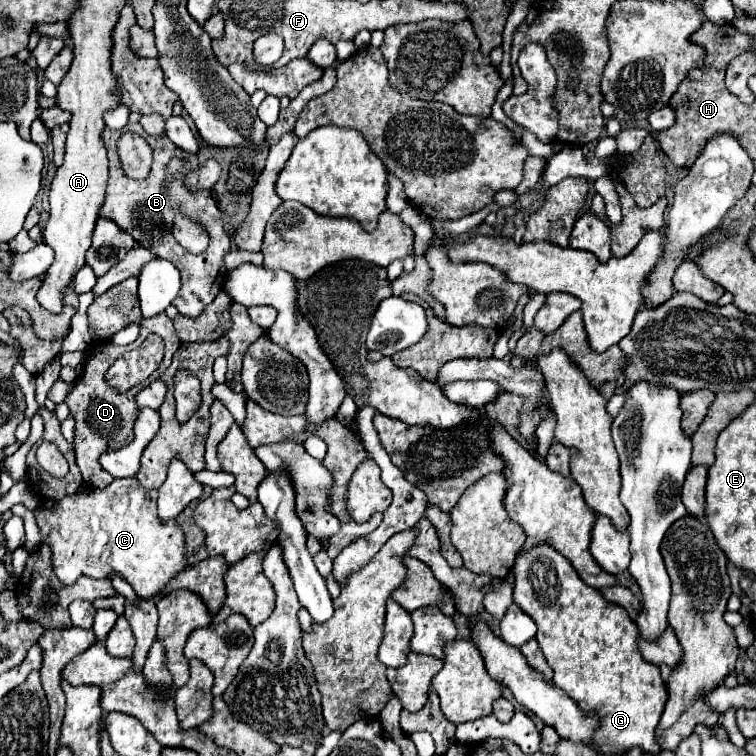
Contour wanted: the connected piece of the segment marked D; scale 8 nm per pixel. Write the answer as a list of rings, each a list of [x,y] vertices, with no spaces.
[[[160,313],[156,317],[143,319],[141,321],[141,330],[138,339],[129,345],[106,345],[102,353],[94,355],[86,367],[84,367],[84,373],[76,379],[74,383],[74,389],[68,393],[66,397],[66,405],[70,407],[70,415],[74,415],[76,419],[76,435],[74,435],[74,453],[76,453],[76,463],[82,471],[82,477],[84,477],[84,483],[86,485],[92,485],[96,489],[104,489],[106,485],[110,485],[110,481],[114,479],[108,471],[104,471],[98,463],[98,457],[106,451],[114,451],[114,449],[120,449],[124,445],[128,445],[132,439],[134,439],[134,433],[132,433],[132,425],[138,417],[138,405],[134,401],[134,395],[144,389],[146,385],[136,385],[132,387],[128,393],[116,393],[112,387],[106,385],[104,381],[104,373],[108,371],[108,367],[124,353],[138,348],[145,340],[145,338],[151,334],[156,333],[164,339],[165,351],[164,357],[160,364],[160,367],[154,371],[148,378],[147,384],[152,383],[162,375],[162,371],[170,365],[170,359],[174,355],[174,351],[180,347],[180,339],[172,327],[172,319],[166,315],[166,313]]]

